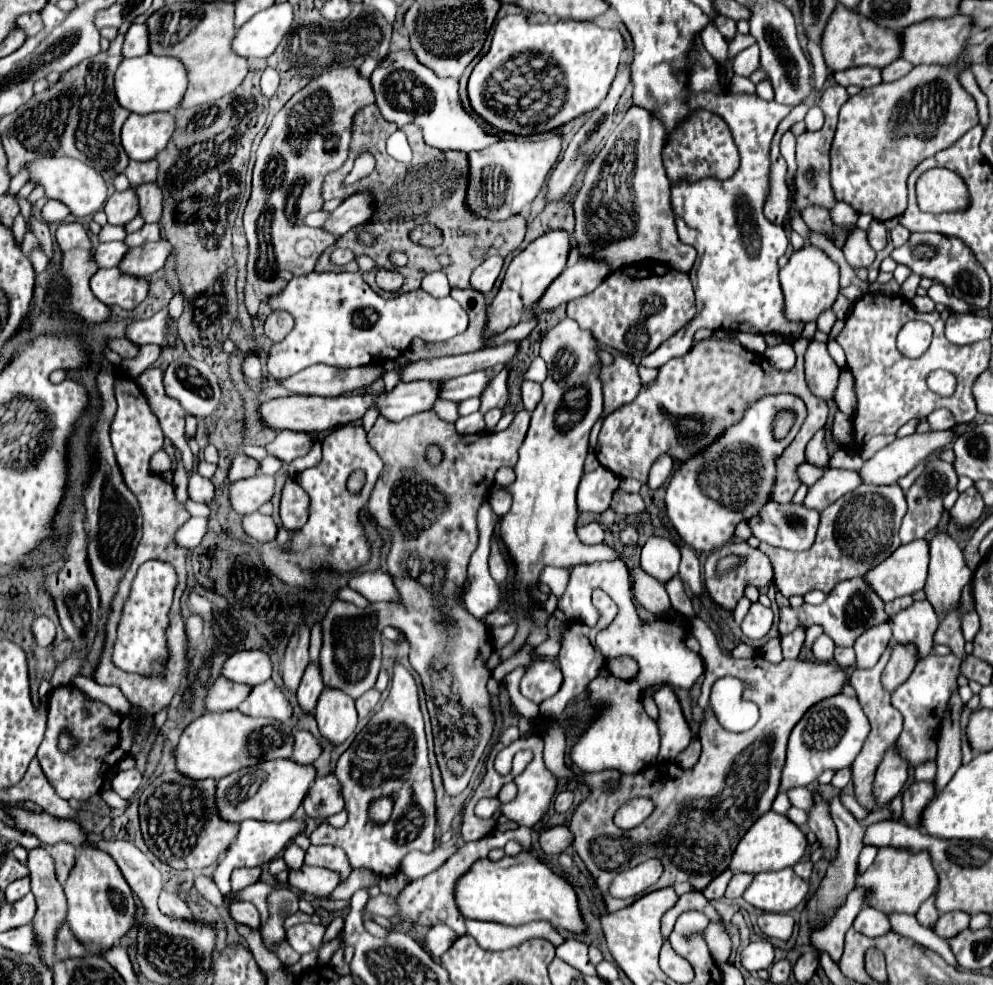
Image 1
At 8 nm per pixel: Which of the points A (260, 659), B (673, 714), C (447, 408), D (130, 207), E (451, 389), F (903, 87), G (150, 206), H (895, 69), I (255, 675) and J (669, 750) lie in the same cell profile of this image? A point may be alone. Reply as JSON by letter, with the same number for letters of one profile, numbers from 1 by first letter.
{"A":1,"B":2,"C":3,"D":4,"E":5,"F":6,"G":7,"H":8,"I":1,"J":2}

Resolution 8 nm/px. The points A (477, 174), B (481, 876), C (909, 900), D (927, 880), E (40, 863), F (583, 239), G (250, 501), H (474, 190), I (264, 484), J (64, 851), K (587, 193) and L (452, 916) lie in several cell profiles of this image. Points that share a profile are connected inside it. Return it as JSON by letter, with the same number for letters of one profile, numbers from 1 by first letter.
{"A":1,"B":2,"C":3,"D":3,"E":4,"F":5,"G":6,"H":1,"I":6,"J":7,"K":5,"L":8}

